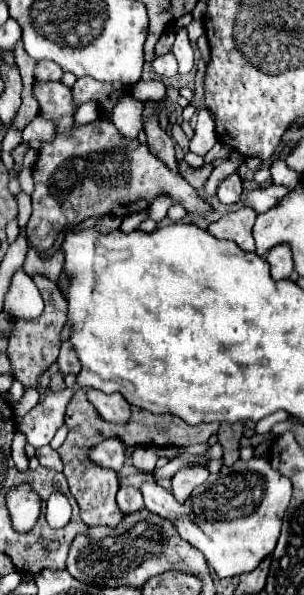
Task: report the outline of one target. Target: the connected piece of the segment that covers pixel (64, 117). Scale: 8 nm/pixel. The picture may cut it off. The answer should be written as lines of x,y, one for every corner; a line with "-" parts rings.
35,81
33,97
39,101
39,115
43,119
53,121
57,127
55,139
49,143
47,141
41,143
39,157
33,167
35,191
31,195
33,197
33,213
27,223
27,237
29,237
29,245
37,247
37,251
49,249
65,225
75,225
85,219
85,213
81,207
81,197
85,195
85,191
83,191
85,183
79,183
79,181
95,181
95,215
125,217
125,215
143,211
151,205
151,201
159,193
171,195
177,203
181,203
187,209
187,213
195,213
195,215
203,215
203,217
213,213
211,205
197,193
195,187
191,187
183,177
171,173
155,155
149,153
147,145
141,145
137,139
135,141
125,139
109,119
97,119
87,125
75,125
77,105
75,105
75,101
71,101
71,87
67,87
63,83
53,83
53,81
51,83

